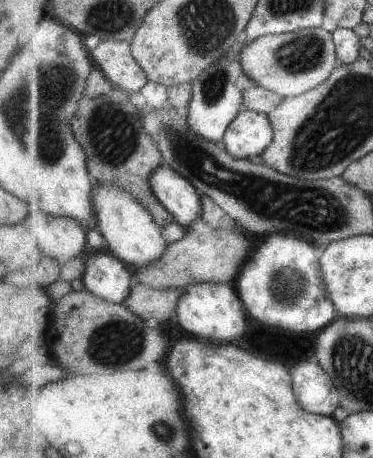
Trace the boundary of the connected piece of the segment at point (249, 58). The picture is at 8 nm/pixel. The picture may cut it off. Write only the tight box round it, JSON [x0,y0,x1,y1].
[242,27,341,98]

